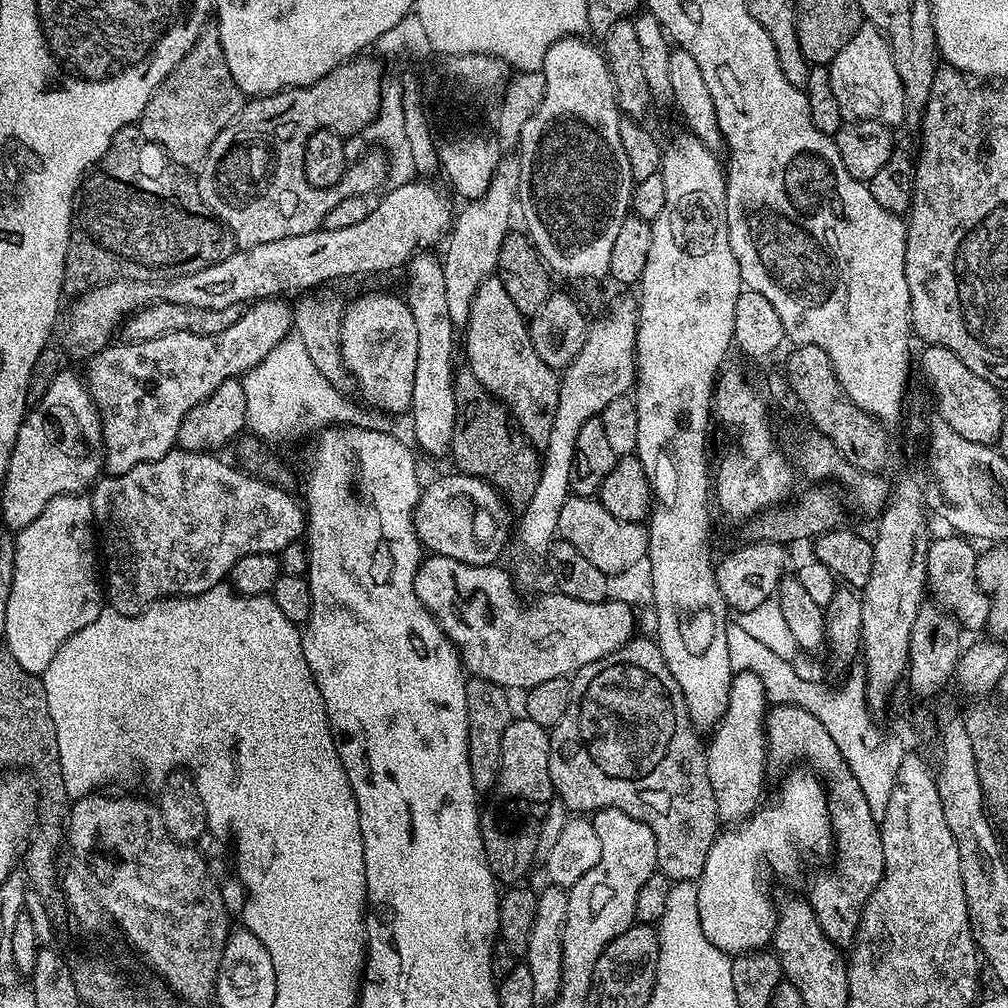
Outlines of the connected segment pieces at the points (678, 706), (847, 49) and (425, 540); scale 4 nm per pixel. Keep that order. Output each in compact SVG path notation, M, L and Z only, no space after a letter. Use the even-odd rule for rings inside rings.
M633 638L616 652L606 654L606 658L598 658L598 662L590 662L581 672L576 673L570 680L572 693L570 706L566 706L566 714L562 714L562 722L558 722L551 729L550 742L550 778L553 793L568 807L572 814L595 814L602 808L617 808L634 818L638 818L654 834L656 843L656 867L662 874L669 876L674 882L677 880L699 881L702 870L706 866L706 854L710 854L710 846L718 835L718 817L714 802L714 789L710 787L710 774L706 774L706 748L700 744L701 733L698 731L688 713L686 698L674 678L670 674L670 666L666 666L666 658L662 658L662 650L656 645L655 639L639 640Z
M862 26L842 46L838 58L834 58L828 68L830 86L834 86L834 98L838 98L838 110L845 121L877 120L889 126L897 126L908 112L908 103L904 101L902 78L894 66L888 37L871 26Z
M455 474L456 476L440 476L437 480L432 480L423 485L422 491L420 493L420 500L416 504L416 512L412 515L412 520L416 523L416 533L420 539L421 545L429 553L445 556L446 558L454 558L458 562L463 564L469 564L470 566L486 566L487 564L496 564L499 561L499 556L504 552L504 543L508 540L508 531L513 531L514 528L514 516L512 516L508 511L510 511L509 505L506 503L503 496L497 492L495 486L492 484L487 484L486 481L478 479L476 476L466 476L463 474Z

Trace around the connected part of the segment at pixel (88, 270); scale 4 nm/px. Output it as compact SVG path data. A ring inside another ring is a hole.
M129 126L118 130L112 140L112 145L106 150L104 157L81 180L76 198L72 206L72 229L68 239L68 249L66 250L66 262L64 263L64 292L79 294L89 292L91 288L96 288L99 284L108 284L111 280L146 280L149 282L159 281L159 276L171 278L174 276L185 276L194 274L211 264L222 262L227 256L237 251L238 245L234 234L225 228L219 218L206 206L206 202L200 197L200 191L196 189L195 179L190 175L187 167L175 164L168 157L168 153L159 144L150 142L150 138L142 135L139 127Z

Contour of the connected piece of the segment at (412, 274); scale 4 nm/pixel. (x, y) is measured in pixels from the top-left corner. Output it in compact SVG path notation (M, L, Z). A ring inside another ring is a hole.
M421 250L408 261L408 293L406 299L410 306L410 314L414 314L414 326L418 329L418 363L414 366L414 398L410 409L412 416L412 432L416 435L415 447L428 456L449 455L454 438L454 422L456 421L456 385L454 383L454 367L452 368L452 350L454 348L454 325L450 322L450 306L446 302L446 278L444 265L439 255L431 256L428 250Z

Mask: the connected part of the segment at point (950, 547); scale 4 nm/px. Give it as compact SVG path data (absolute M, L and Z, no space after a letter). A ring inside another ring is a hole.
M959 534L940 536L931 541L928 546L926 570L928 571L927 587L934 595L935 603L941 608L947 608L965 629L983 633L988 624L990 614L990 596L976 581L977 549L971 539ZM968 627L968 628L967 628Z

